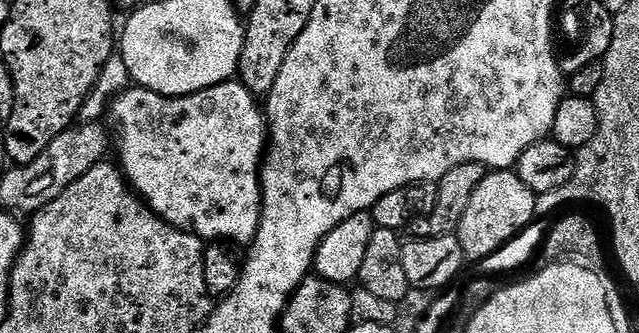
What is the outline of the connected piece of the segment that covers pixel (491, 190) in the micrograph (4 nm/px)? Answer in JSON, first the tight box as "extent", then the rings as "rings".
{"extent":[454,170,537,261],"rings":[[[492,170],[485,174],[482,182],[478,182],[478,190],[474,190],[466,206],[466,214],[462,214],[462,222],[454,233],[464,251],[465,261],[484,261],[520,236],[537,219],[536,197],[536,193],[516,176],[515,171]]]}

